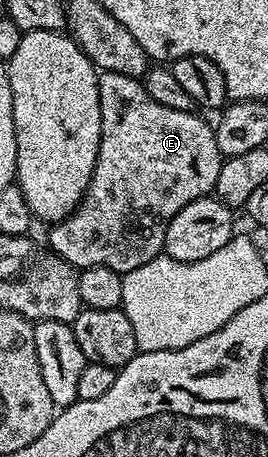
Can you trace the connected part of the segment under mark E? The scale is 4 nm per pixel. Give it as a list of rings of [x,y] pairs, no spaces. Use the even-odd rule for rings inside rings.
[[[99,72],[99,101],[101,102],[101,138],[99,153],[91,181],[79,205],[50,229],[50,251],[82,270],[89,266],[109,266],[120,274],[145,266],[163,252],[165,230],[169,222],[189,202],[212,195],[217,174],[221,174],[224,156],[219,153],[215,129],[194,111],[173,110],[161,106],[157,98],[147,93],[138,79],[125,74]]]

